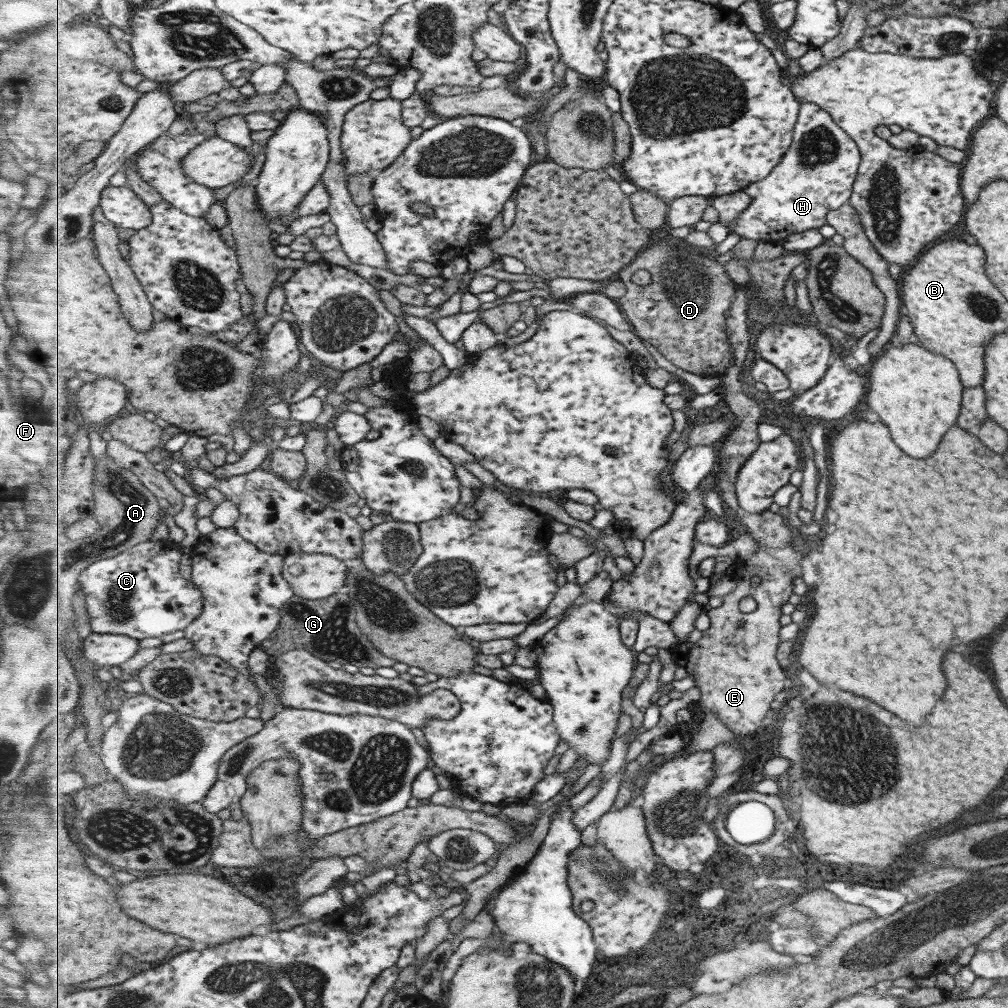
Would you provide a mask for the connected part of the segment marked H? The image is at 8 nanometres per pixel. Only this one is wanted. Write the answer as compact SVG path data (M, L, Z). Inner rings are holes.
M802 102L800 122L795 130L795 141L791 149L770 177L745 189L753 199L752 204L740 214L731 230L744 239L753 238L782 244L792 234L819 229L827 223L827 214L831 210L844 207L850 201L850 192L854 192L852 184L855 184L856 172L859 172L858 164L861 164L860 153L851 135L835 122L828 111L815 102Z

